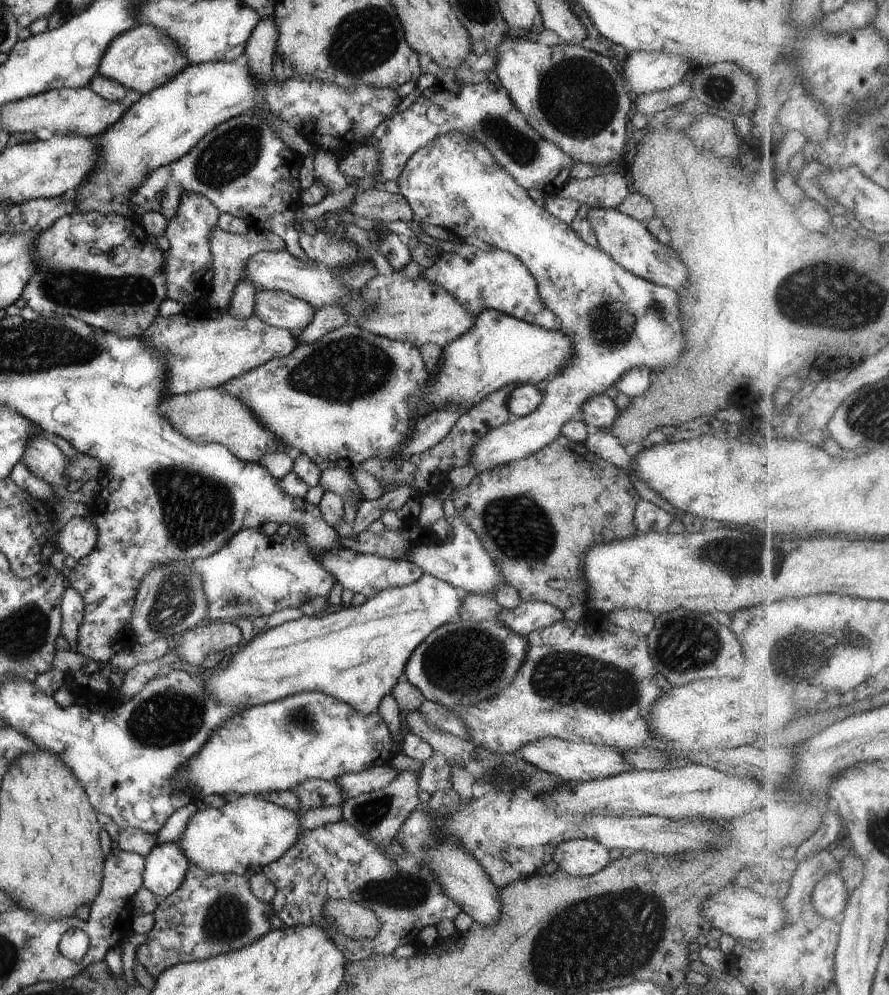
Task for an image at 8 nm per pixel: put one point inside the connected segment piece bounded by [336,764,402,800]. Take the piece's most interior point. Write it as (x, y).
(376, 777)

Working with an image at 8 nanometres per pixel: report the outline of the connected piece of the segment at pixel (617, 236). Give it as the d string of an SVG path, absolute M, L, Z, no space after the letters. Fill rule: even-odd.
M592 207L585 217L593 228L598 241L598 248L602 249L614 262L617 262L628 272L650 281L651 283L677 291L688 282L687 266L668 245L658 242L657 238L638 222L618 209Z

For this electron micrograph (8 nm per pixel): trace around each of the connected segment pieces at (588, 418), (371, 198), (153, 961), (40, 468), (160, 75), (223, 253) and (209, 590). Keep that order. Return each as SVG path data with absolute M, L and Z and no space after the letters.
M605 393L592 395L583 402L578 418L584 421L590 429L604 429L612 426L618 414L614 401Z
M375 188L356 192L354 203L348 211L356 216L379 220L382 223L395 220L407 223L414 218L412 207L400 193L392 194L387 190Z
M191 864L180 886L177 886L172 894L165 896L164 900L160 900L156 910L152 912L154 922L152 930L147 933L148 939L134 950L136 962L142 964L146 972L156 979L163 971L174 965L236 952L250 946L271 931L270 918L273 914L272 904L260 900L251 891L249 877L246 874L209 873Z
M36 433L27 442L19 462L48 484L67 488L71 481L65 476L67 458L46 433Z
M136 25L109 42L97 66L97 73L143 95L161 87L188 65L188 59L176 41L152 25Z
M214 227L209 234L210 250L213 256L213 279L208 296L199 305L202 310L227 310L232 298L234 287L243 278L243 268L250 255L260 251L280 252L286 250L284 240L271 230L256 231L250 227L249 231L243 235L226 232L220 227Z
M292 527L287 536L274 533L267 536L262 530L244 529L238 531L224 543L224 546L206 558L197 558L191 567L200 575L204 596L209 607L202 623L210 621L232 620L238 622L241 618L251 620L258 617L269 617L273 612L284 608L299 608L299 606L318 596L328 598L335 578L313 557L303 533Z

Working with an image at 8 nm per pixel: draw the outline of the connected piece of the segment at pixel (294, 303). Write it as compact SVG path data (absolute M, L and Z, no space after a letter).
M257 290L254 314L271 327L293 331L306 328L317 311L312 305L282 291Z

